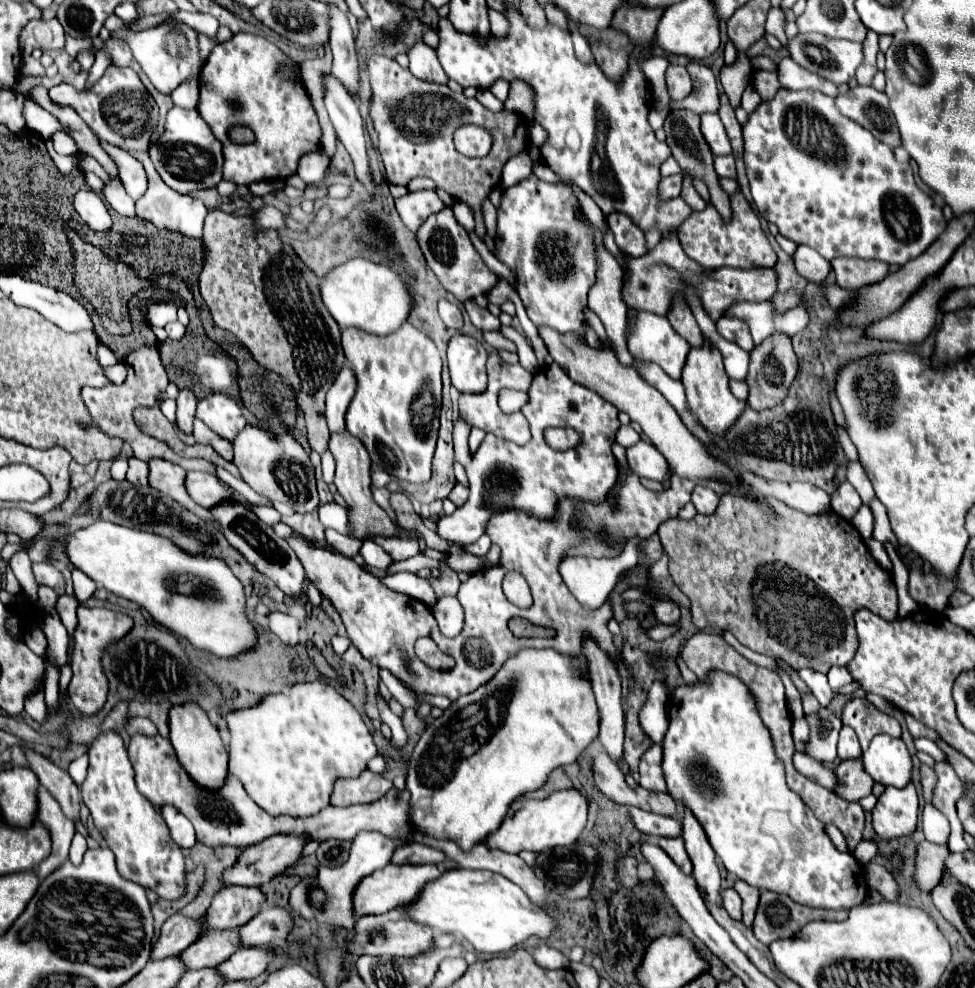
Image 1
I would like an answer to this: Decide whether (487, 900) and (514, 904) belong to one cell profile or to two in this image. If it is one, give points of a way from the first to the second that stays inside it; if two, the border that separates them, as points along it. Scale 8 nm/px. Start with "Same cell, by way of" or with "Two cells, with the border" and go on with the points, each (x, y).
Same cell, by way of (501, 899)

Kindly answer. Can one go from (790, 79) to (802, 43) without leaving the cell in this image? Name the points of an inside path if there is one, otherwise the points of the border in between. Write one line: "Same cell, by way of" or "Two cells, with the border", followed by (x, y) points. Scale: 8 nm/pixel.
Two cells, with the border (788, 57), (795, 64), (798, 64), (798, 67), (814, 72), (814, 75), (822, 76), (833, 82), (833, 84), (838, 85)

